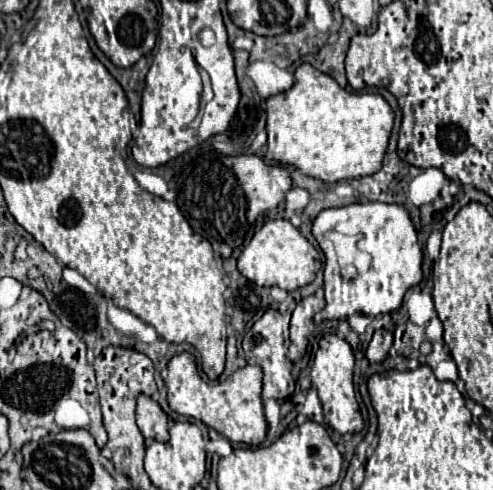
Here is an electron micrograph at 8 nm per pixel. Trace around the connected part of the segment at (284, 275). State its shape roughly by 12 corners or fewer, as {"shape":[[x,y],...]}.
{"shape":[[269,220],[237,268],[291,292],[315,280],[319,252],[289,220]]}

